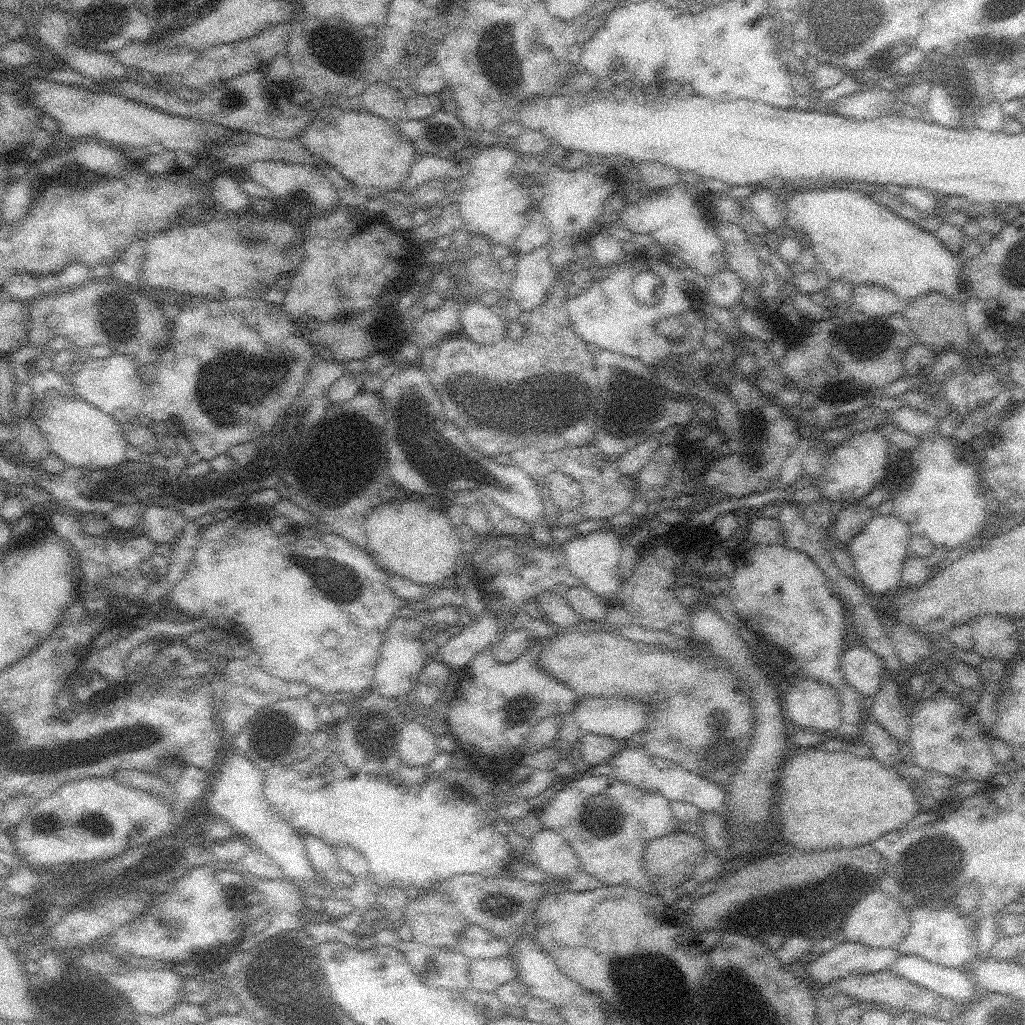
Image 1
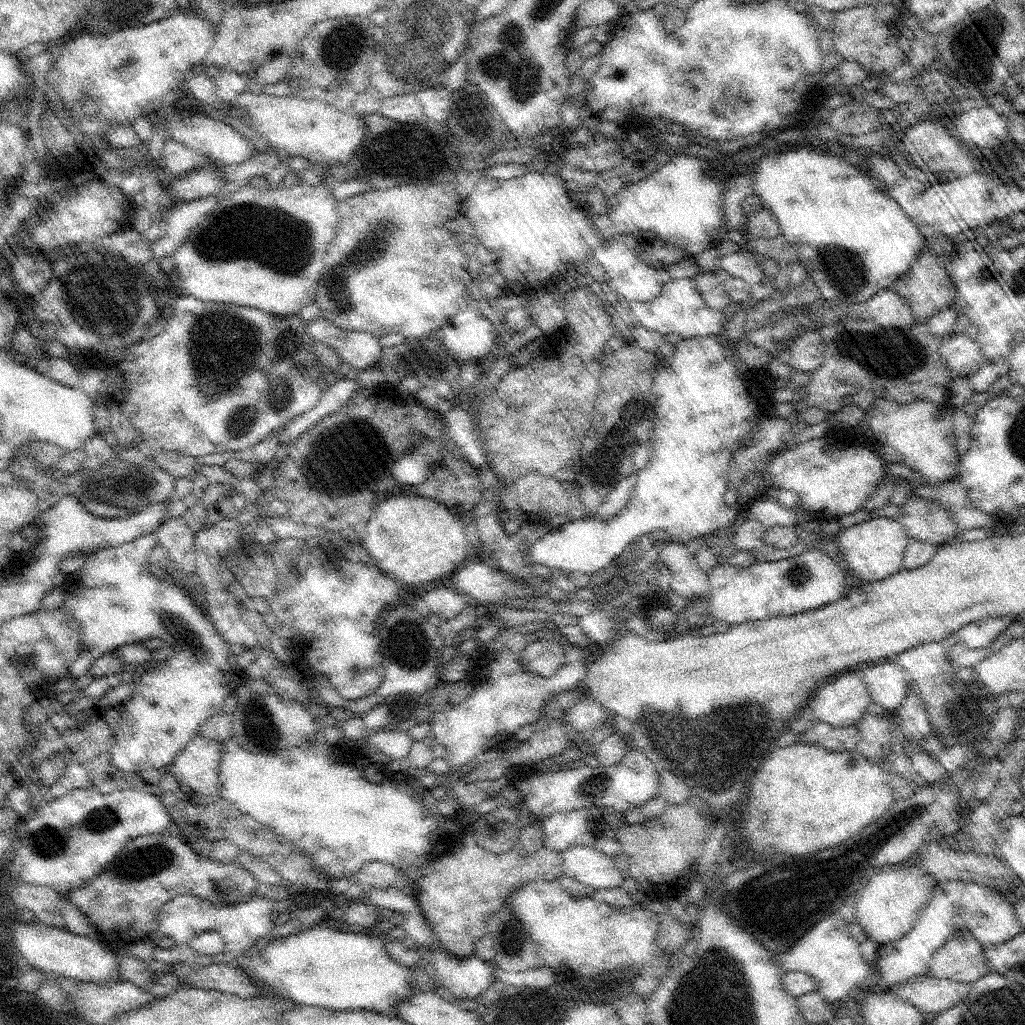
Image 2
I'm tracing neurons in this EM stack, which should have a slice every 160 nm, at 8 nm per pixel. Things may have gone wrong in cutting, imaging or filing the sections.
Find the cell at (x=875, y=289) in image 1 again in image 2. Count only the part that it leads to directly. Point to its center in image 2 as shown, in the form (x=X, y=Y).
(x=887, y=308)

